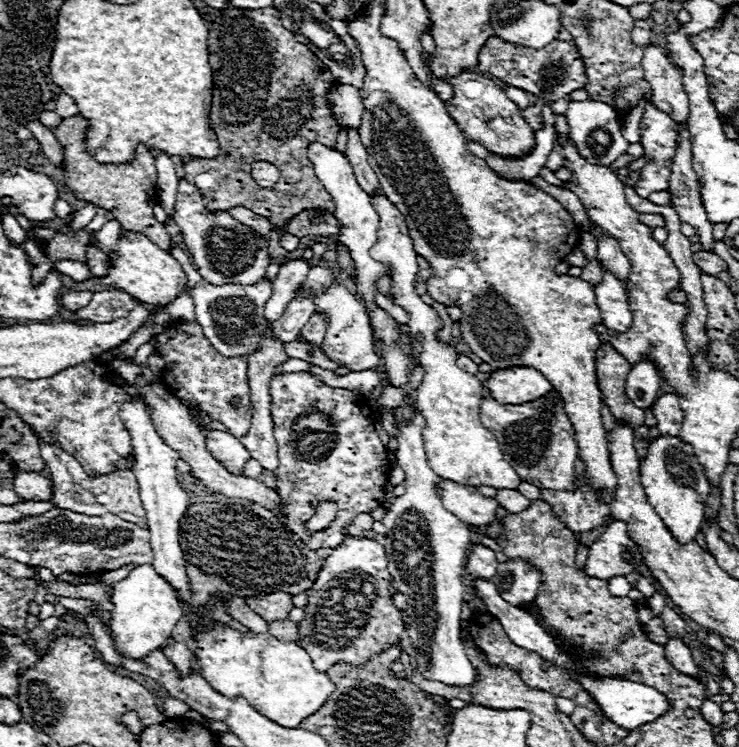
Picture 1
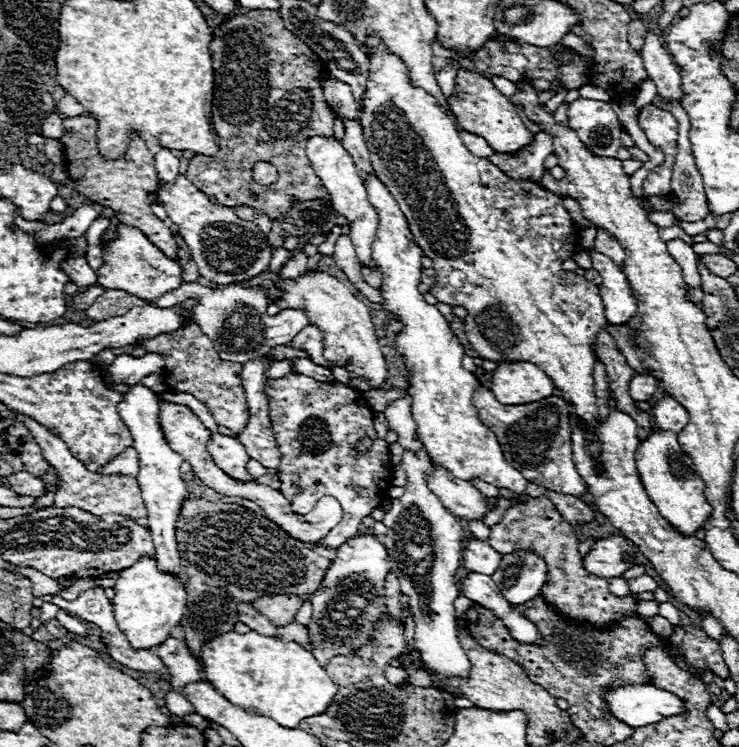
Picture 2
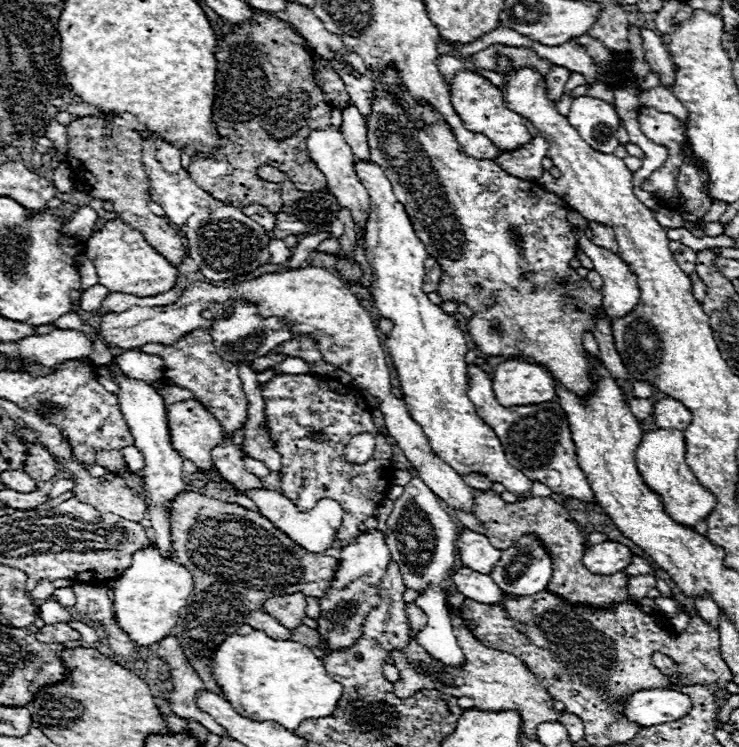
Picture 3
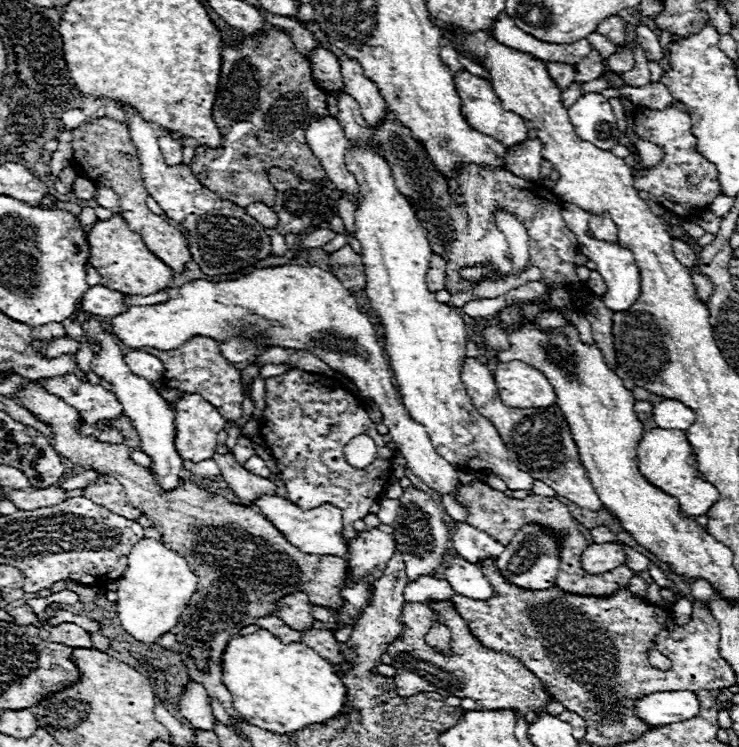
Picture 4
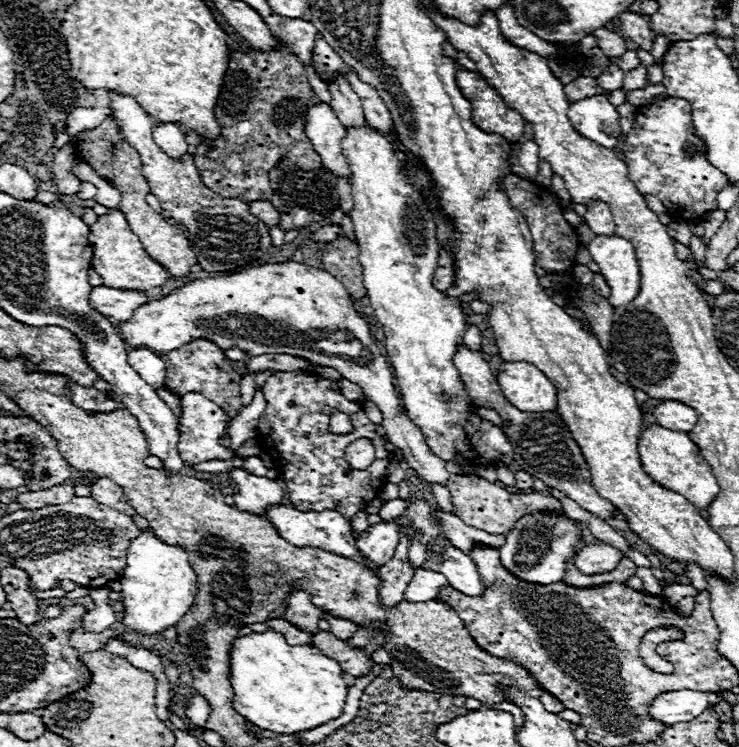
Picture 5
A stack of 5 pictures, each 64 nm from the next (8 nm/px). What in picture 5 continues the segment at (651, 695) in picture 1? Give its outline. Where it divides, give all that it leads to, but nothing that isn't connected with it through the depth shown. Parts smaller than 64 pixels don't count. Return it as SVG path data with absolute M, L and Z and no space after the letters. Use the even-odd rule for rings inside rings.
M676 690L660 694L650 706L650 716L664 724L688 722L700 716L706 708L722 702L718 692L698 692L698 690Z

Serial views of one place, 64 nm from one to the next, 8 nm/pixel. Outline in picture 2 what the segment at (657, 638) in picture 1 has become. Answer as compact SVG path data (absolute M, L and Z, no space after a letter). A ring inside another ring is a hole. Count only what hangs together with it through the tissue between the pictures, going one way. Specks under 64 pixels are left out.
M654 616L654 618L648 620L648 624L650 624L650 628L654 628L654 632L658 632L662 638L670 638L670 636L672 636L672 624L670 624L666 618Z

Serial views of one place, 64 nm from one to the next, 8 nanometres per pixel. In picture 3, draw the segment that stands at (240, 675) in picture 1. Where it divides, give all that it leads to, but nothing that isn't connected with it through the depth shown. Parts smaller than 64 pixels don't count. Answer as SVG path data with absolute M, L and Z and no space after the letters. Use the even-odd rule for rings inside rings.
M260 630L248 636L230 634L212 654L212 674L236 712L250 720L276 722L288 730L296 730L310 718L332 716L344 690L328 676L324 662L310 648L292 640L274 640Z

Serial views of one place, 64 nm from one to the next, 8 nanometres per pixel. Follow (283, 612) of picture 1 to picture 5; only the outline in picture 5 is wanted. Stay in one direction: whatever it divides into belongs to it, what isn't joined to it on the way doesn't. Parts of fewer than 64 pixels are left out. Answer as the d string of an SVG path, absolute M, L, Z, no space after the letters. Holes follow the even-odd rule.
M292 592L288 596L288 610L284 618L306 632L318 632L318 620L322 618L322 610L312 604L312 598L306 592Z

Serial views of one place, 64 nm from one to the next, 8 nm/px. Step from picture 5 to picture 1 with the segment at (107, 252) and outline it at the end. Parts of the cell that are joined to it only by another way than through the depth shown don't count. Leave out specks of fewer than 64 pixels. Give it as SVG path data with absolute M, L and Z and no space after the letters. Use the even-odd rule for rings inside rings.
M124 232L118 240L118 250L110 254L110 268L108 274L100 278L104 286L112 286L118 290L124 290L132 294L142 304L152 306L166 306L186 286L186 274L182 266L164 250L160 250L156 244L152 244L146 236L138 232Z

